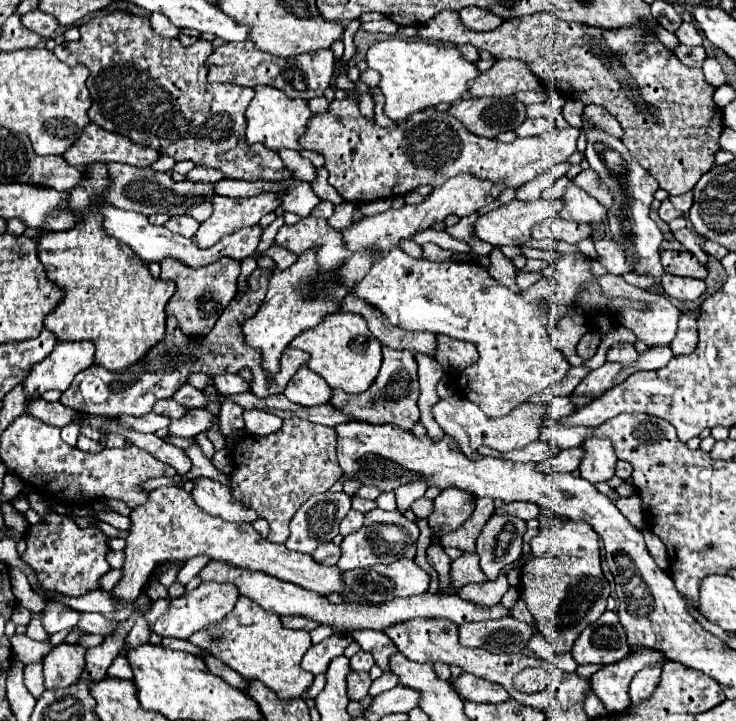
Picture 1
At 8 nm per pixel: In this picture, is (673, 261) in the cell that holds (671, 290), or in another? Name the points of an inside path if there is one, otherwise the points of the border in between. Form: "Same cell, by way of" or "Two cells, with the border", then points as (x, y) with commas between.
Two cells, with the border (665, 273), (686, 278), (697, 278), (698, 280), (704, 281)

